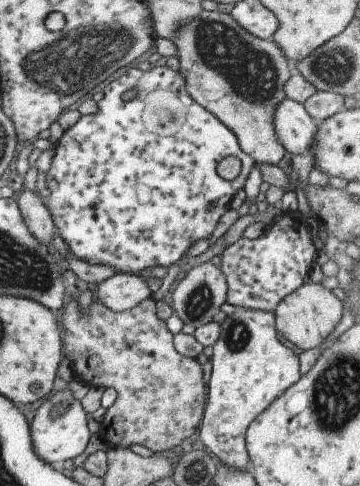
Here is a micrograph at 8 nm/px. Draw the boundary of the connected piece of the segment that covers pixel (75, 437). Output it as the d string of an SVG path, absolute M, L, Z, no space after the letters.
M67 387L63 391L45 397L39 408L35 410L30 424L31 444L35 454L49 465L61 466L67 459L73 459L83 452L89 443L87 415L77 401L71 396Z

